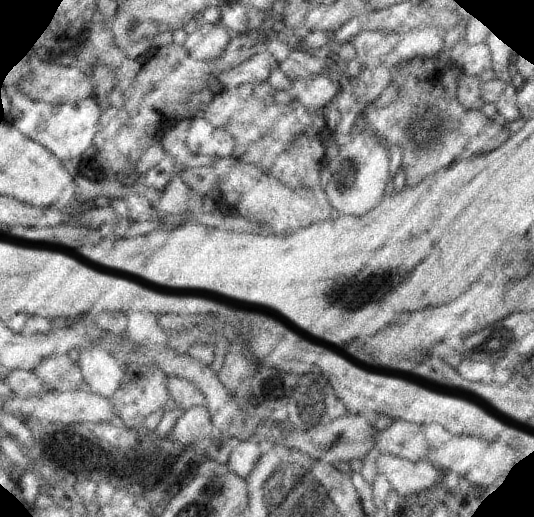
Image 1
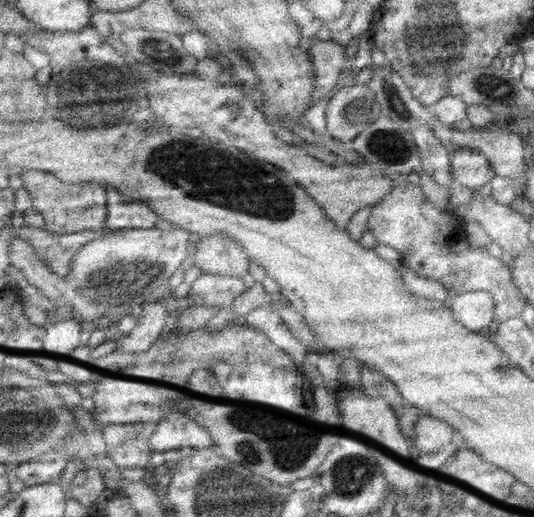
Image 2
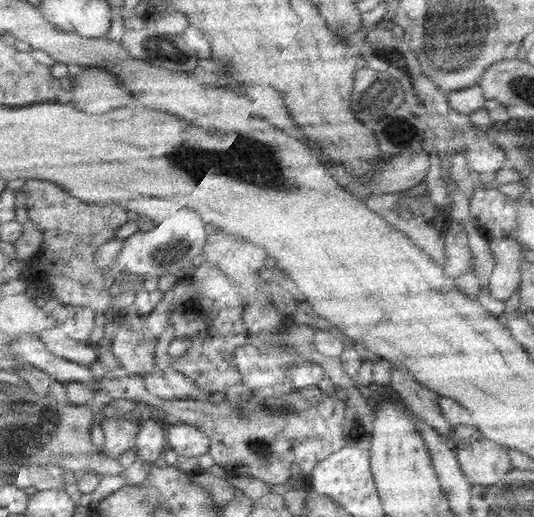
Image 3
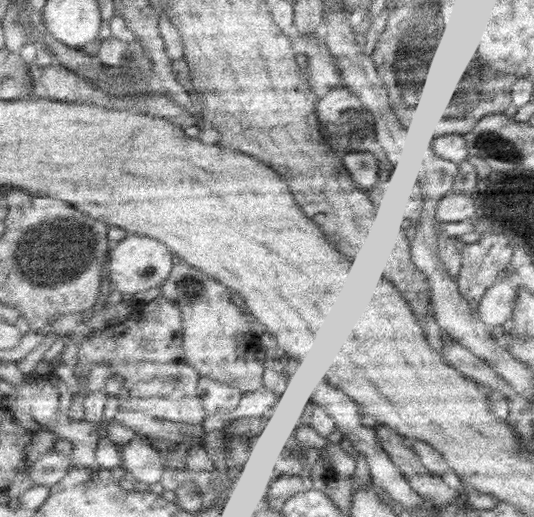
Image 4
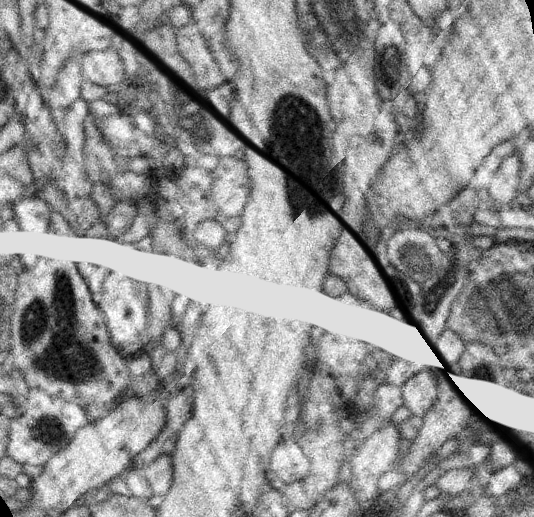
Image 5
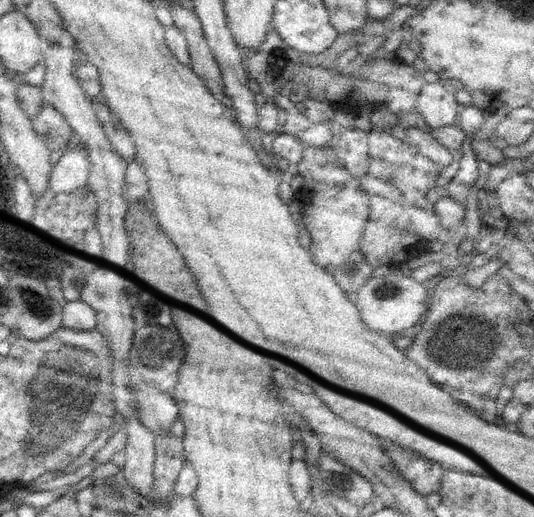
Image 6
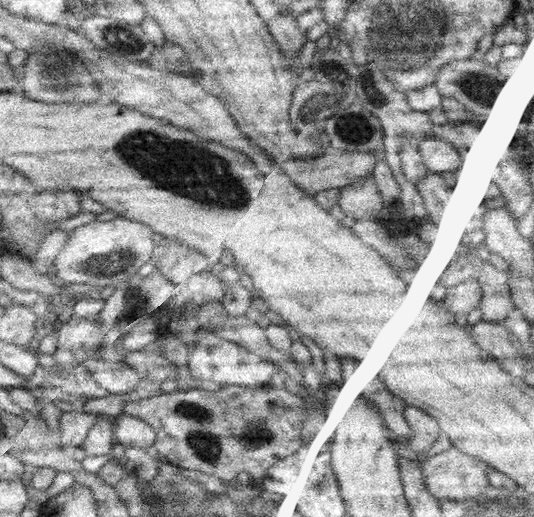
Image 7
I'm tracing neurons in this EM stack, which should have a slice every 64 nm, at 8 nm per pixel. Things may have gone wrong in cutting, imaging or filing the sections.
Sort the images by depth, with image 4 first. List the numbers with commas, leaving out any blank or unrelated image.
4, 6, 1, 3, 7, 5, 2

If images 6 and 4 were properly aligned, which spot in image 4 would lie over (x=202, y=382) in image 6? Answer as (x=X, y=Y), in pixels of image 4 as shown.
(x=295, y=111)

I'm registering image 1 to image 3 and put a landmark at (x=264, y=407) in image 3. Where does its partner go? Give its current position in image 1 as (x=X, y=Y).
(x=176, y=117)

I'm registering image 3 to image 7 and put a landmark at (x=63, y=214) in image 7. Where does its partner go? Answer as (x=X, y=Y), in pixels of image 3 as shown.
(x=107, y=224)

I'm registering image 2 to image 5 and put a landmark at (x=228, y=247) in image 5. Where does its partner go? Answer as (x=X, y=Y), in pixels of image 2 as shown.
(x=275, y=291)

